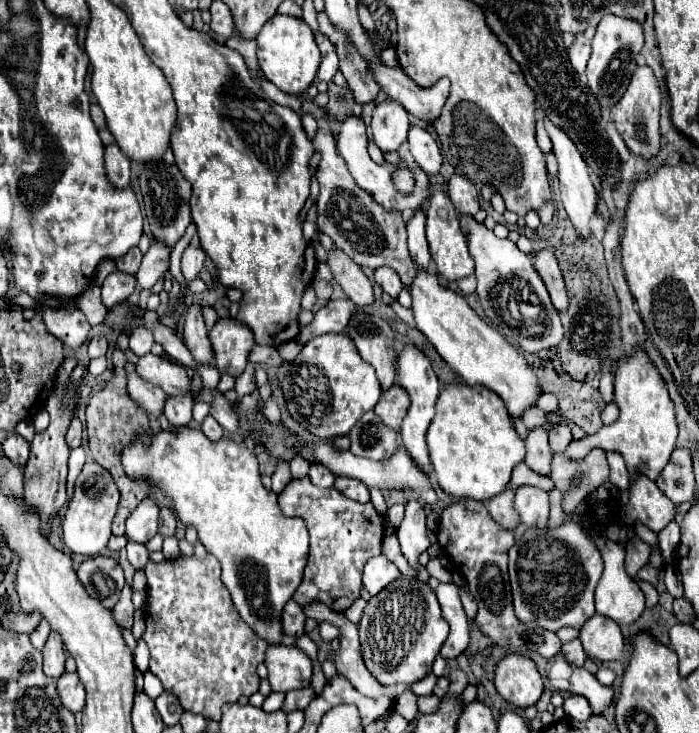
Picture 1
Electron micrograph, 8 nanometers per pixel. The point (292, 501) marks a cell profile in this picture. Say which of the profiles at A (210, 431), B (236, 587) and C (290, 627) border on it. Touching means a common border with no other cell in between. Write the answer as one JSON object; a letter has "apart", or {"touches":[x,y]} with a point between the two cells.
{"A":"apart","B":{"touches":[308,544]},"C":{"touches":[298,602]}}

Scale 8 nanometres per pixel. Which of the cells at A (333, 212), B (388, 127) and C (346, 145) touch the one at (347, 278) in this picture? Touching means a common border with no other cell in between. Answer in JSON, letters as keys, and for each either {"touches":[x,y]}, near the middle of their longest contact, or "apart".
{"A":{"touches":[348,257]},"B":"apart","C":"apart"}

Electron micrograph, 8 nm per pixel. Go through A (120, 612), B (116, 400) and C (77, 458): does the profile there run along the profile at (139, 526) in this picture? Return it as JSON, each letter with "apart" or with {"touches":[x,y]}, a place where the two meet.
{"A":"apart","B":{"touches":[127,517]},"C":"apart"}

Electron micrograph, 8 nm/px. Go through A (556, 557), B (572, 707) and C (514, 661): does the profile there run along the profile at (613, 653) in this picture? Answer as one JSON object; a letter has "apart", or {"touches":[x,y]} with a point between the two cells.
{"A":{"touches":[588,620]},"B":"apart","C":"apart"}

